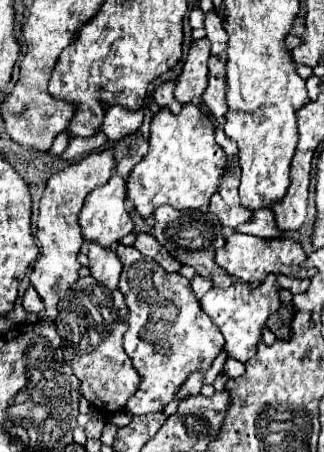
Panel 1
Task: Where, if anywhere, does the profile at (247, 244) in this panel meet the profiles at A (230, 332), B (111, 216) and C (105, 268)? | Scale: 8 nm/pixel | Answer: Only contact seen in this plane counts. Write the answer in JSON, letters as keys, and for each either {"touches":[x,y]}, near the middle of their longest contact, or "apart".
{"A":{"touches":[258,282]},"B":"apart","C":"apart"}

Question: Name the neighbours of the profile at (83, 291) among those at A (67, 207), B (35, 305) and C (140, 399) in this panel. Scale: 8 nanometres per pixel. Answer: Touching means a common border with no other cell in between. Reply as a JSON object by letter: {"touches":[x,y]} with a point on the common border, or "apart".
{"A":{"touches":[63,297]},"B":"apart","C":{"touches":[124,350]}}

